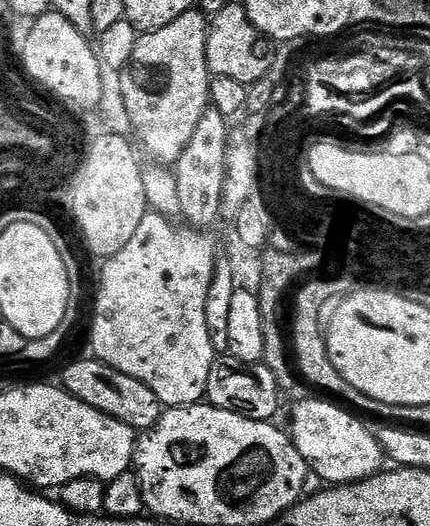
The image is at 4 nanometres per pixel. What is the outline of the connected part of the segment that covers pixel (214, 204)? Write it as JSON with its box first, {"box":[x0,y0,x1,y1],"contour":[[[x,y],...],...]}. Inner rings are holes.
{"box":[174,107,229,231],"contour":[[[209,107],[198,121],[198,127],[186,147],[182,151],[179,161],[175,162],[174,172],[178,183],[178,199],[182,203],[182,217],[189,226],[201,231],[211,230],[212,224],[219,219],[220,213],[225,212],[224,207],[224,184],[226,183],[226,171],[228,170],[228,133],[229,118],[222,115],[222,111]]]}

